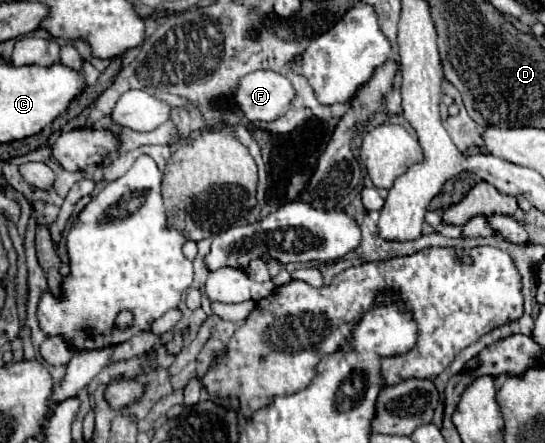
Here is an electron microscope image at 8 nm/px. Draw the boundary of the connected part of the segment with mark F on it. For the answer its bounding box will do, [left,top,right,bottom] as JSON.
[234,69,294,123]

